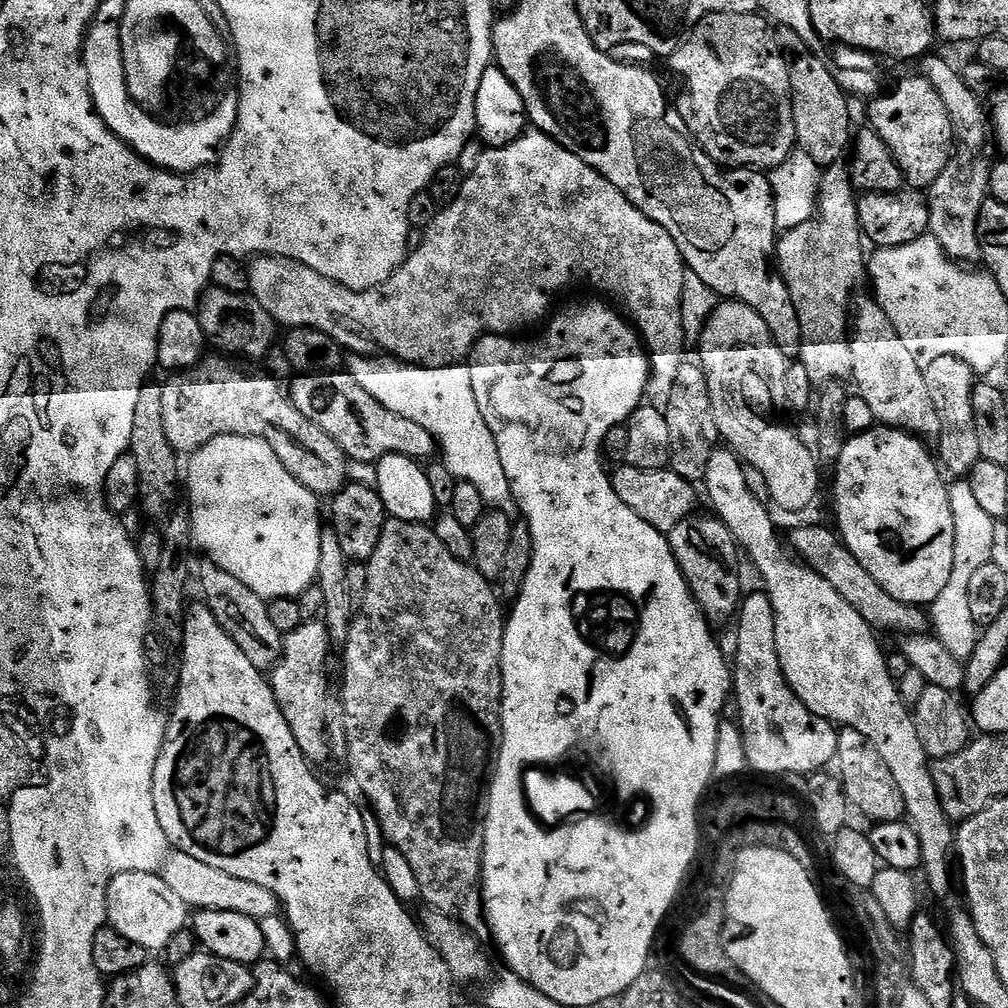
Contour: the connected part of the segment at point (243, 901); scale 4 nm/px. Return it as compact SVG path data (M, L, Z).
M173 851L164 861L162 875L166 886L182 898L189 909L205 912L206 910L230 910L234 914L246 914L255 920L277 915L278 901L266 886L258 886L254 882L246 882L246 878L233 878L223 870L214 866L206 866L206 862L198 862L198 858L190 858L190 854Z

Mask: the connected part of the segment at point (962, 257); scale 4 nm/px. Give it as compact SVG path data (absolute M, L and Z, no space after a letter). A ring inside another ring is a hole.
M953 162L927 189L928 223L930 235L942 246L942 250L952 260L961 265L971 265L971 260L979 261L982 256L982 235L980 236L980 211L988 195L988 174L976 164Z

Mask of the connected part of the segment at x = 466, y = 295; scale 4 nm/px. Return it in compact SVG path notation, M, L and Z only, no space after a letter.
M528 130L508 145L501 148L489 147L482 154L482 158L478 158L477 168L465 175L464 185L458 198L454 198L454 202L450 202L450 206L440 208L433 224L423 231L425 241L422 246L417 252L409 255L400 265L400 269L386 282L379 284L377 288L367 288L365 292L350 290L346 286L318 274L318 270L310 270L310 266L295 264L293 260L287 260L284 256L257 256L247 265L248 292L271 314L276 324L285 329L313 328L334 338L334 342L339 344L341 349L358 356L372 356L380 353L406 364L414 364L418 368L448 368L451 364L463 365L471 357L473 346L484 336L520 334L523 333L520 332L523 328L538 323L540 319L543 321L553 311L552 299L563 288L570 287L577 276L580 280L588 279L598 291L613 296L617 300L615 303L622 309L623 315L636 329L648 353L647 403L651 407L662 410L670 402L670 390L674 390L674 378L678 378L678 370L682 363L680 351L684 352L686 348L682 324L682 294L686 265L682 254L678 250L674 238L670 238L670 234L666 234L666 230L662 230L662 226L658 226L658 222L646 218L646 214L642 214L642 210L635 208L613 184L604 176L600 176L598 170L586 166L586 162L582 162L582 158L578 158L570 150L566 150L558 141L551 140L539 130Z

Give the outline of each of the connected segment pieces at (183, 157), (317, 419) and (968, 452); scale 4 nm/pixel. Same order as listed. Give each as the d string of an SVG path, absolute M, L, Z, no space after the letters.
M135 100L122 104L120 110L112 112L112 116L120 126L120 138L126 141L127 147L135 155L143 157L157 169L177 174L193 174L212 167L219 160L236 124L236 116L228 113L213 114L212 120L204 120L204 124L192 124L192 128L160 128L160 124L152 124L143 107Z
M346 370L300 374L290 385L290 399L294 407L306 414L314 426L330 434L349 461L356 463L357 460L360 464L372 466L387 455L406 455L414 461L424 462L431 452L437 451L436 439L422 430L418 422L410 422L410 418L402 418L402 414L386 410L386 406L370 398L370 394L366 394L366 390L362 390L362 386L358 386Z
M942 357L935 359L928 368L924 369L924 381L926 390L930 390L930 399L934 401L934 410L938 410L938 422L942 422L938 441L939 463L945 473L953 472L953 477L956 478L967 477L968 471L981 460L978 430L974 422L974 406L972 405L974 373L966 362L956 357Z

